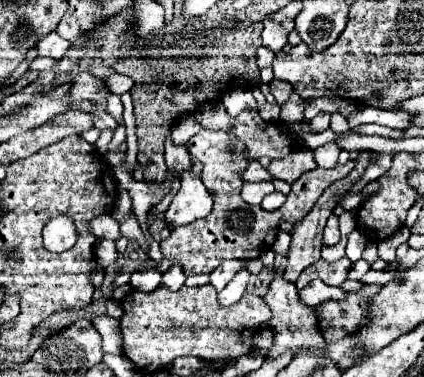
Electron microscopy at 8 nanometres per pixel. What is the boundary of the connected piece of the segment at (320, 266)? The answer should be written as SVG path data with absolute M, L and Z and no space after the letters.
M347 257L339 259L339 261L333 261L333 263L327 263L325 259L319 259L315 261L313 265L309 265L297 279L297 289L303 289L311 279L319 277L323 281L327 281L329 285L341 285L345 279L347 279L347 273L351 269L351 261Z

